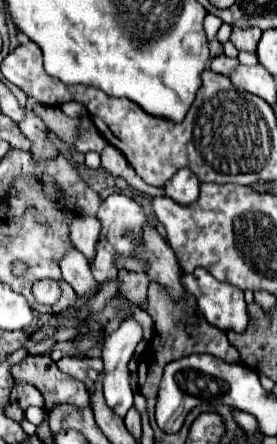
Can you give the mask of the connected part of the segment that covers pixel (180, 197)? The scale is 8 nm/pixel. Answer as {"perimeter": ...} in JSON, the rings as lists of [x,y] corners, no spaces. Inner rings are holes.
{"perimeter":[[[187,168],[179,170],[169,184],[171,184],[171,188],[169,188],[169,192],[167,192],[167,186],[165,186],[165,194],[167,194],[169,198],[173,198],[175,202],[179,202],[181,206],[187,206],[187,204],[191,204],[191,202],[195,202],[195,200],[199,198],[199,180],[197,180],[197,178],[193,176],[193,172],[187,170]],[[177,178],[183,180],[183,192],[181,192],[181,186],[179,186],[179,184],[177,184],[177,192],[175,192],[175,180],[177,180]]]}

